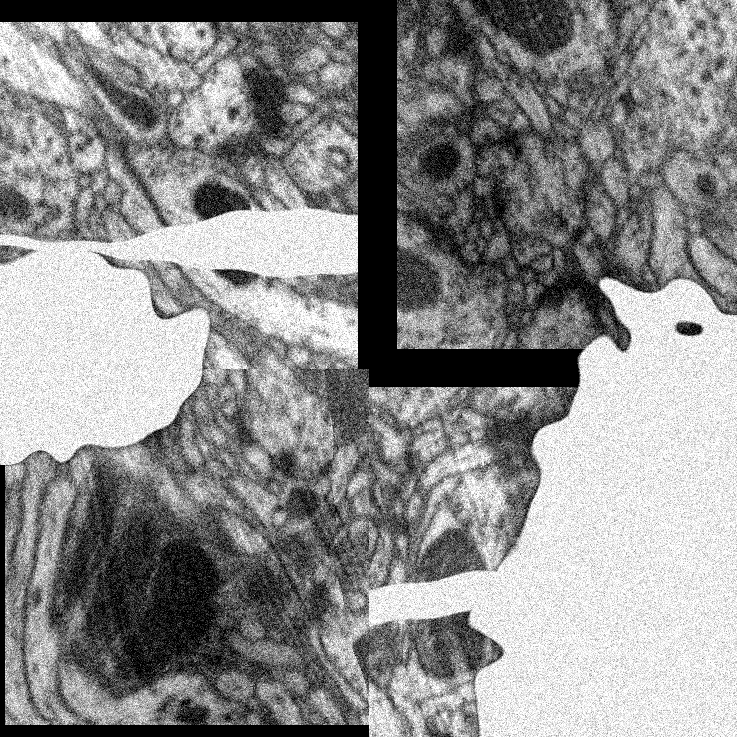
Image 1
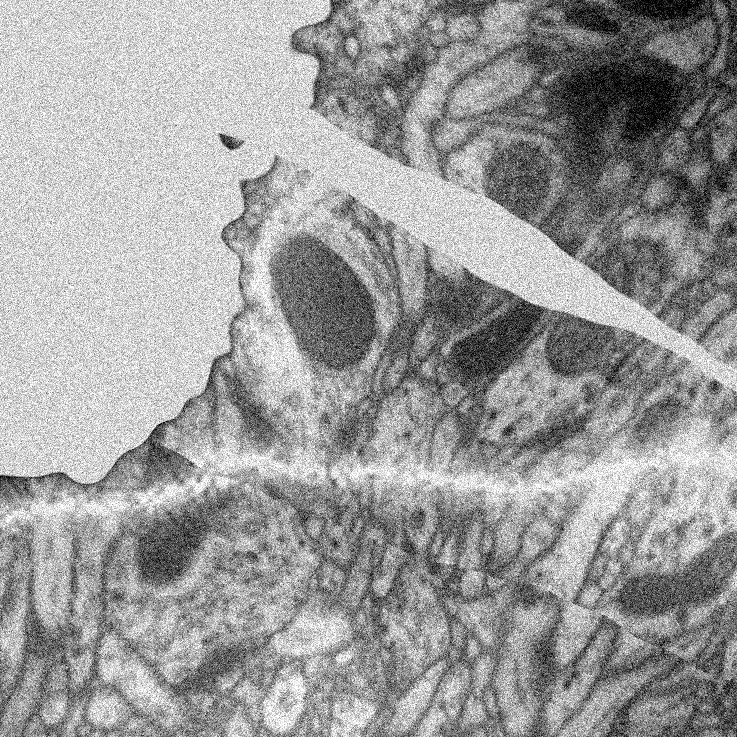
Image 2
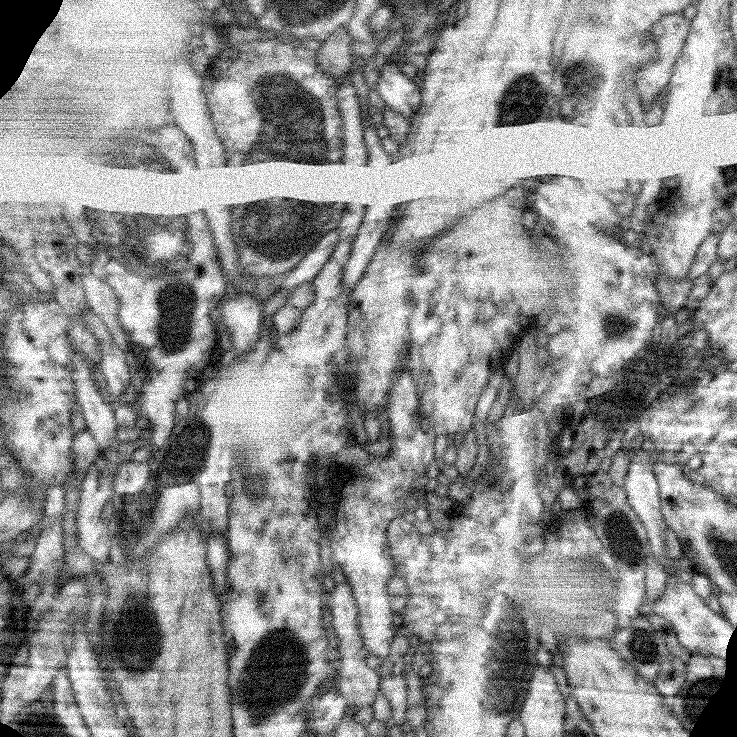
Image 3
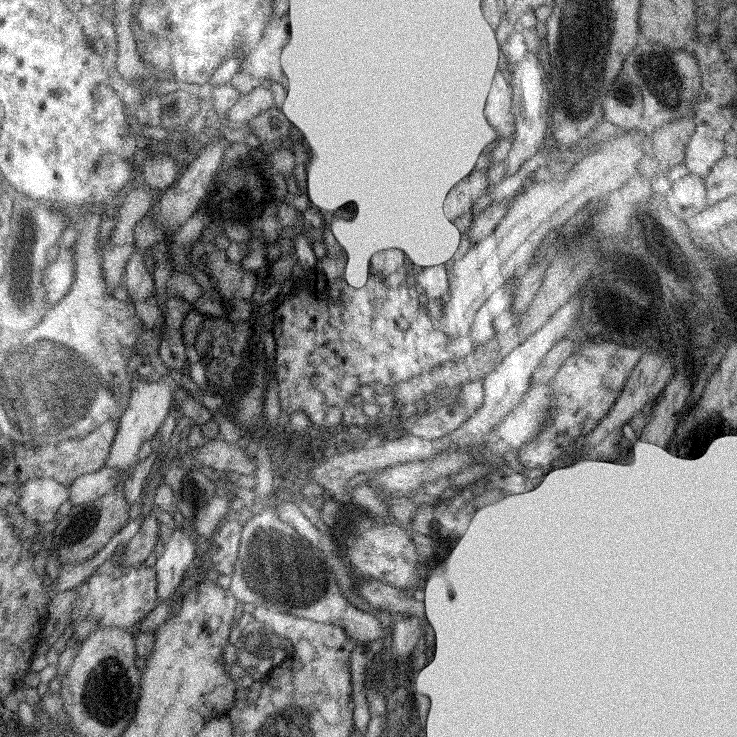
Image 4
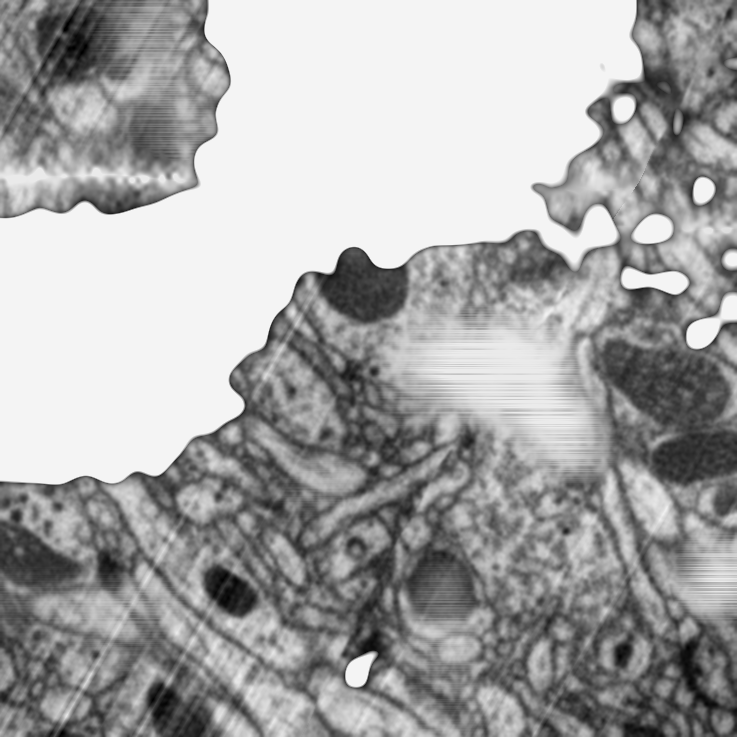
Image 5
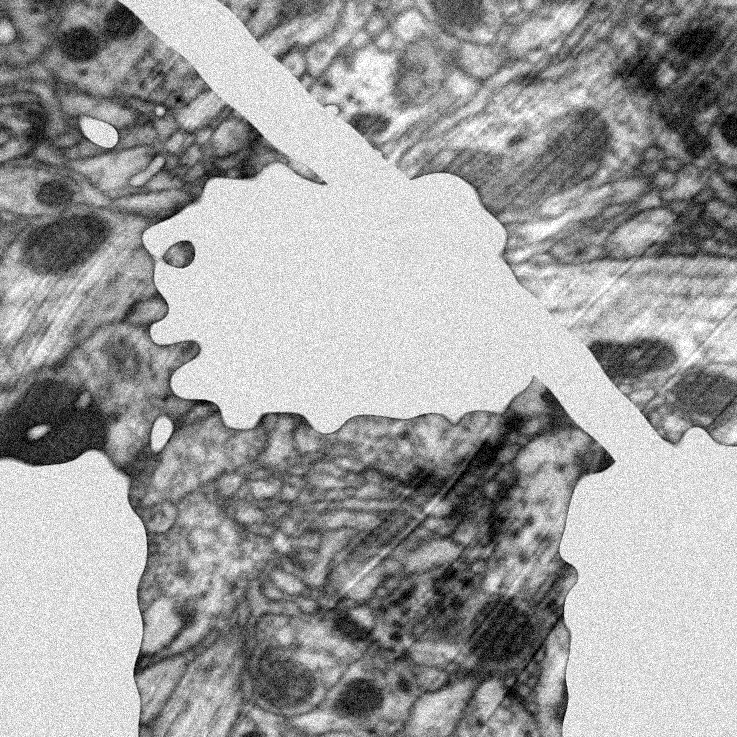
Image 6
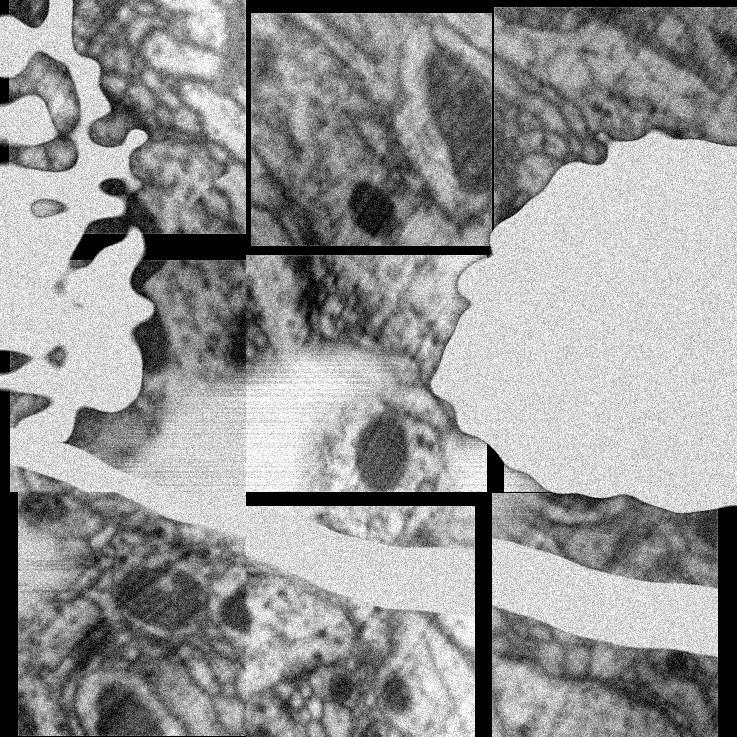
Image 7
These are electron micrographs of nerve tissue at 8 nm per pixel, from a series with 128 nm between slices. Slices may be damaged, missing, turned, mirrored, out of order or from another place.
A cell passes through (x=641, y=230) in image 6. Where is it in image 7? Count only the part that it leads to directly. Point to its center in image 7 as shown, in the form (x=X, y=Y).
(x=348, y=457)

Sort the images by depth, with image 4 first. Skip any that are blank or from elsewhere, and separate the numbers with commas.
4, 1, 5, 2, 7, 3, 6

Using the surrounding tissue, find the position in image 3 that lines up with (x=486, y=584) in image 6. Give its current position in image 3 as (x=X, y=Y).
(x=610, y=364)

